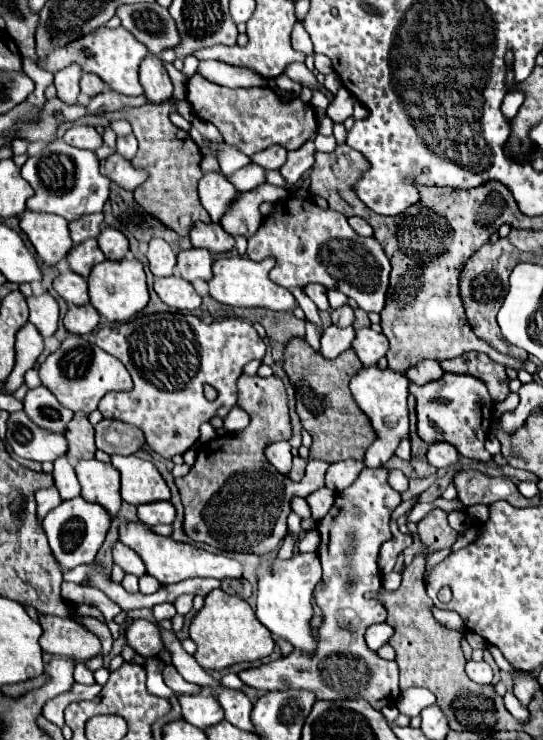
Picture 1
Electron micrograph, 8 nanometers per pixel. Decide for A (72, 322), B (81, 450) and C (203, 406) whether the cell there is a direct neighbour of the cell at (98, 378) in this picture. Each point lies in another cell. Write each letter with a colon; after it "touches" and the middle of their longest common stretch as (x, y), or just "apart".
A: touches (79, 334)
B: touches (82, 413)
C: touches (123, 365)

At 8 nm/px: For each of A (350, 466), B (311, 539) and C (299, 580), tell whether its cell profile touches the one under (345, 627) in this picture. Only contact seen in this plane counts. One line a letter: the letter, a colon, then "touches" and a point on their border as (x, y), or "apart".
A: touches (352, 483)
B: touches (318, 538)
C: touches (316, 647)

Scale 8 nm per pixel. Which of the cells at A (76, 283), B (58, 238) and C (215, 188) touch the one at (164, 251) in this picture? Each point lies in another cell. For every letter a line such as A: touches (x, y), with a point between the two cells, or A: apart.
A: apart
B: apart
C: apart

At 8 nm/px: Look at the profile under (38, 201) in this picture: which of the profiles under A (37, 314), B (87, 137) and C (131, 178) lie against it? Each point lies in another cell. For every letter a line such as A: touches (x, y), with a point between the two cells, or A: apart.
A: apart
B: touches (77, 147)
C: touches (102, 173)

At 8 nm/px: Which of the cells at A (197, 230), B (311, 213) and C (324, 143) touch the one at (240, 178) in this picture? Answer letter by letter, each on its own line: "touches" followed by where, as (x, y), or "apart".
A: apart
B: apart
C: apart

